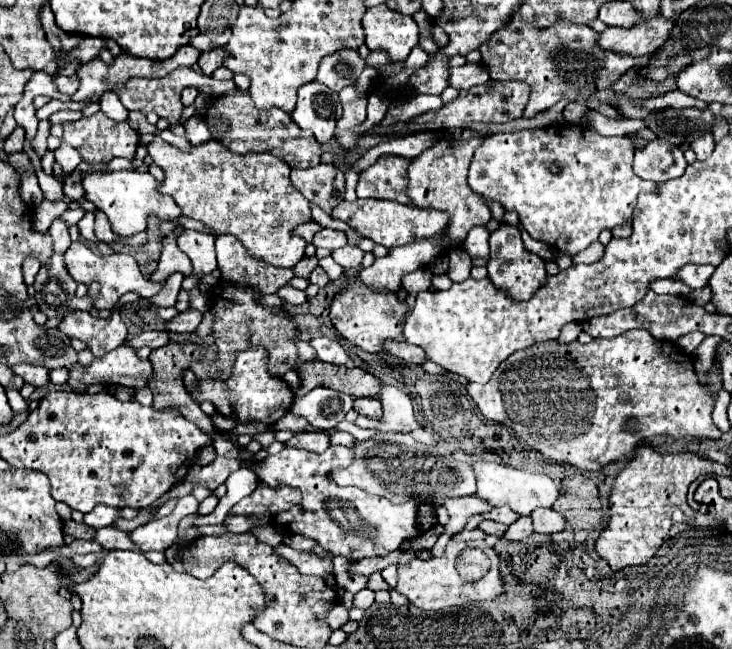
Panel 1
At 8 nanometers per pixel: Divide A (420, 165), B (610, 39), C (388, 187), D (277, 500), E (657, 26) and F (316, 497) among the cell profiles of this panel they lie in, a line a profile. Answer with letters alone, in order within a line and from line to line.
A
B E
C
D
F

